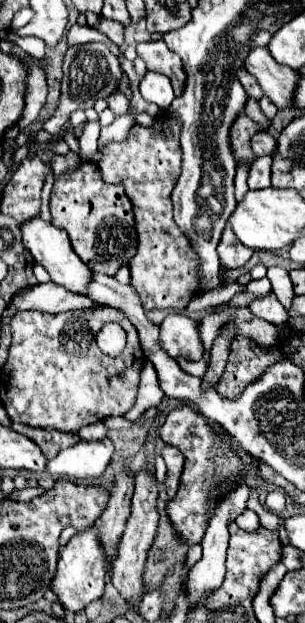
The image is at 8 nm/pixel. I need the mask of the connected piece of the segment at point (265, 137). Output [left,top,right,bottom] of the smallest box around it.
[251,132,277,156]

